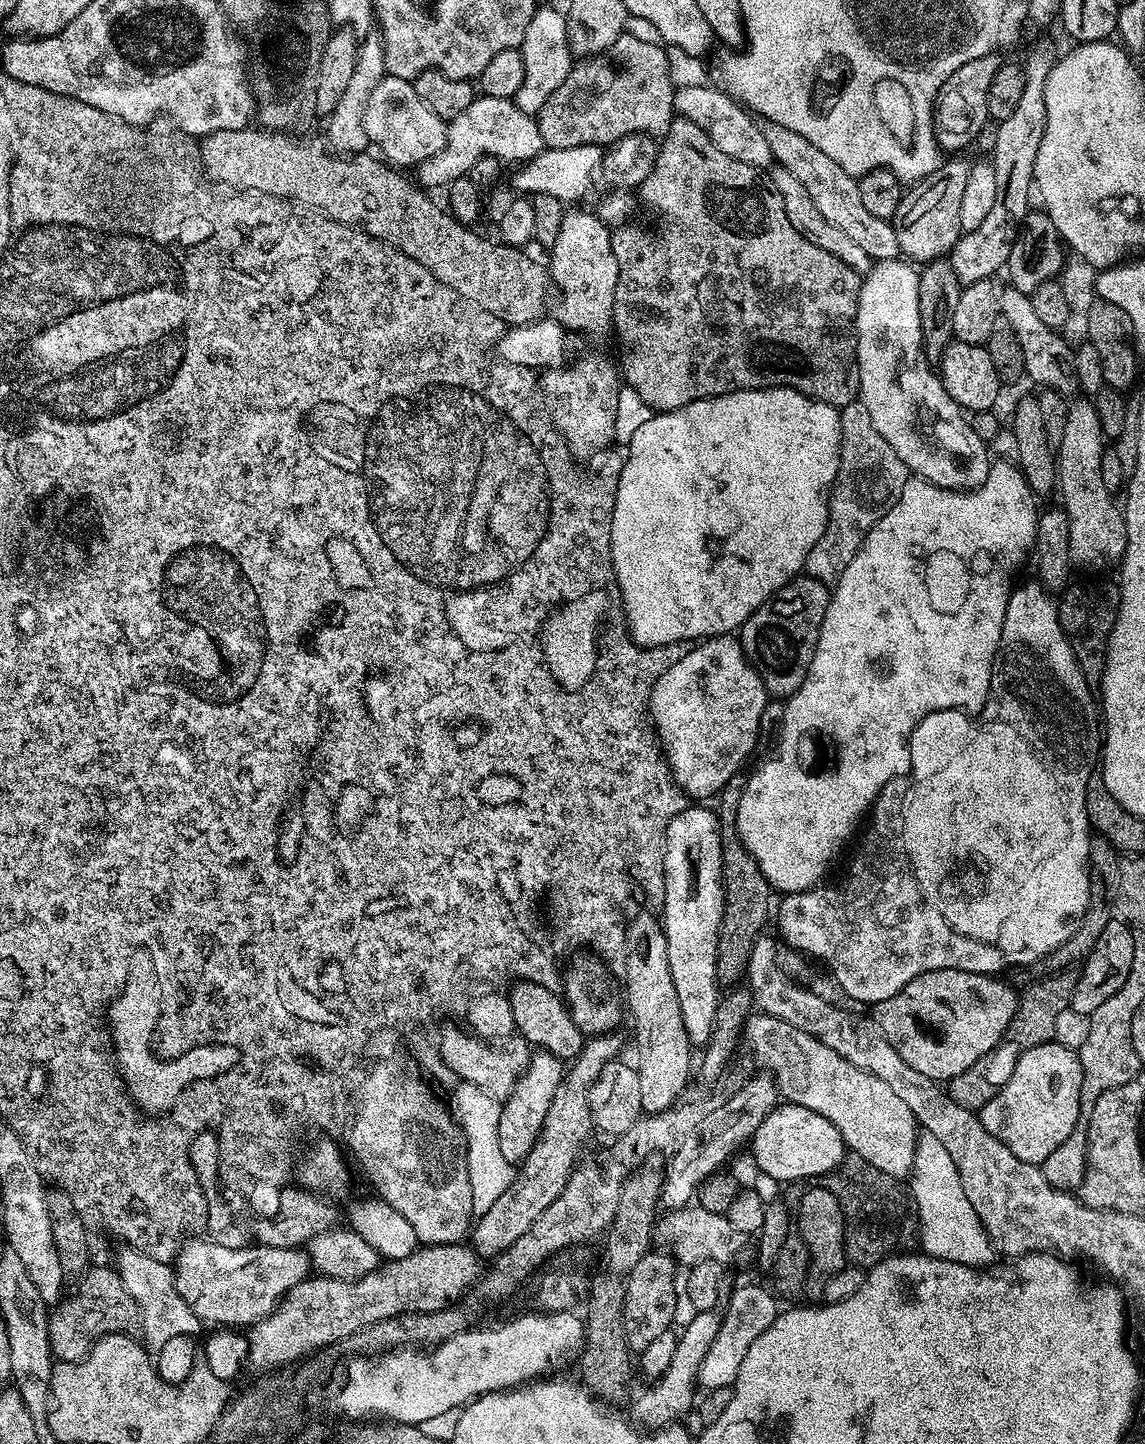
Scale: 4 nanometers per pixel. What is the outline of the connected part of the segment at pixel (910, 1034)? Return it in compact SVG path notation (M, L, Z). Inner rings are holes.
M953 968L924 972L906 986L902 986L898 994L875 1005L874 1017L890 1045L898 1050L898 1054L902 1054L906 1066L914 1066L918 1074L926 1074L926 1078L937 1082L955 1081L964 1072L972 1072L975 1064L987 1052L992 1054L997 1051L998 1045L1003 1041L1004 1031L1014 1018L1017 989L1012 989L1006 981L1000 979L1004 978L987 972L967 972Z

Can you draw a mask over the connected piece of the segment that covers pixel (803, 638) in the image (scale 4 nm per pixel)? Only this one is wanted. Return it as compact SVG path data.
M807 574L797 575L783 584L762 606L758 606L738 629L740 645L753 670L759 674L769 697L793 696L802 686L826 618L830 597L827 583Z

